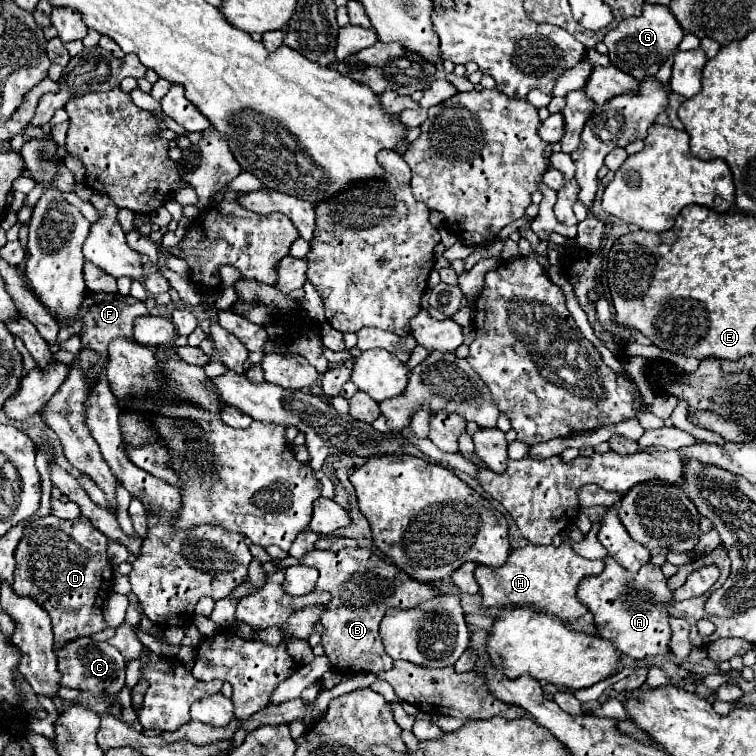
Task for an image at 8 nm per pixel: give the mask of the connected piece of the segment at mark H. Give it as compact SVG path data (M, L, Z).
M527 544L525 548L513 550L507 562L501 568L477 566L475 578L479 582L483 594L483 606L533 606L545 614L557 616L561 620L577 620L587 614L587 606L577 600L577 586L587 576L597 576L603 572L603 560L587 560L573 552L569 544L561 544L555 548Z

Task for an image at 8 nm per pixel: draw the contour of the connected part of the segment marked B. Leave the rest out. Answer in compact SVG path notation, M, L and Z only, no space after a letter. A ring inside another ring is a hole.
M345 548L341 552L311 550L299 562L317 568L319 580L315 584L315 590L327 590L331 594L329 610L321 616L321 624L325 626L321 644L333 664L333 670L337 670L341 676L363 672L377 674L389 670L389 666L393 666L393 660L389 658L389 654L385 654L379 636L379 622L385 610L389 606L415 606L415 598L419 598L419 602L425 602L437 596L437 590L433 590L429 584L417 582L395 564L375 556L365 548Z

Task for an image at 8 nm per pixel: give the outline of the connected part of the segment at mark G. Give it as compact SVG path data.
M645 4L641 16L621 20L619 26L609 30L603 38L611 64L617 66L619 70L623 70L625 74L633 76L639 82L649 76L655 76L657 70L667 60L667 56L673 50L677 50L681 40L683 40L681 26L673 18L673 14L669 14L669 8L661 6L661 4Z

